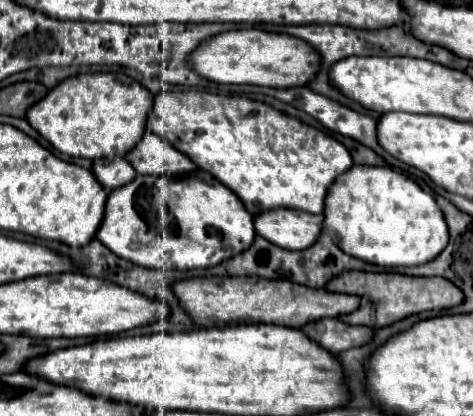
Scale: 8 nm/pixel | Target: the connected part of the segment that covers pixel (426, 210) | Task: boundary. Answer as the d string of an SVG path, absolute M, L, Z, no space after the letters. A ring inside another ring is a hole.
M354 164L340 174L324 198L322 230L346 254L386 268L430 262L448 242L448 226L434 198L414 180L386 166Z

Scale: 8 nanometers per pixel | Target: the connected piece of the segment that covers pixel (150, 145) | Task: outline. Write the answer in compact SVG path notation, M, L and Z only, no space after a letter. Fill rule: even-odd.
M146 132L140 142L124 154L124 158L132 164L136 174L176 176L196 170L194 162L186 154L180 154L168 140L152 132Z

